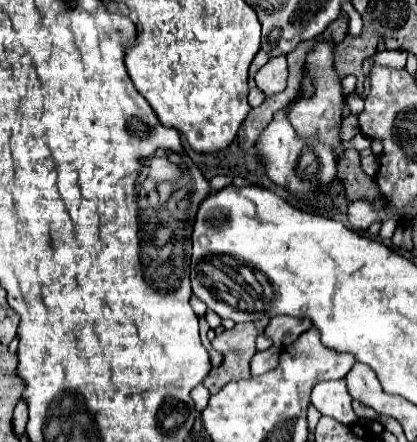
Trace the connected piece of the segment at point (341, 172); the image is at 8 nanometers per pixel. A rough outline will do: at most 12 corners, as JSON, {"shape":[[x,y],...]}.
{"shape":[[345,151],[337,161],[337,179],[347,201],[369,199],[379,209],[373,177],[359,165],[359,151]]}

